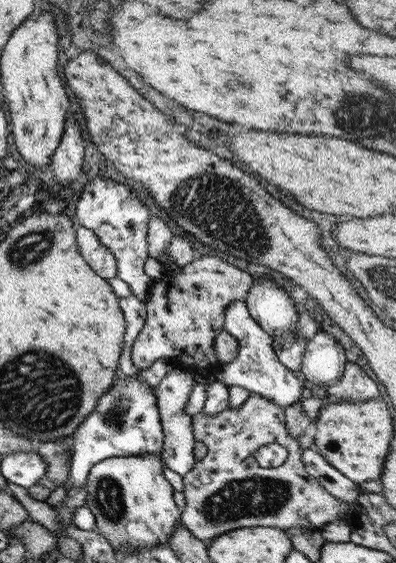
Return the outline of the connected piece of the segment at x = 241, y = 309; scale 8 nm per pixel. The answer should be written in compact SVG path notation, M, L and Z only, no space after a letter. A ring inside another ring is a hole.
M234 300L224 308L223 330L237 341L238 351L232 362L219 365L214 369L213 374L216 380L229 387L243 387L250 394L265 397L280 407L302 400L300 382L289 369L278 363L271 337L250 317L245 302Z

